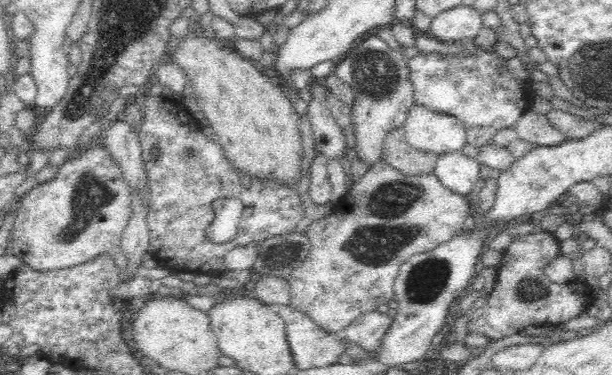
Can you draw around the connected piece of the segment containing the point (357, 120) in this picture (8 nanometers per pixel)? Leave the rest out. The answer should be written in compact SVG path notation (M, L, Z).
M370 34L360 40L341 62L336 63L333 73L355 91L352 124L357 159L365 161L365 165L371 168L382 160L387 133L404 128L409 110L415 106L407 59L392 50L381 38Z

